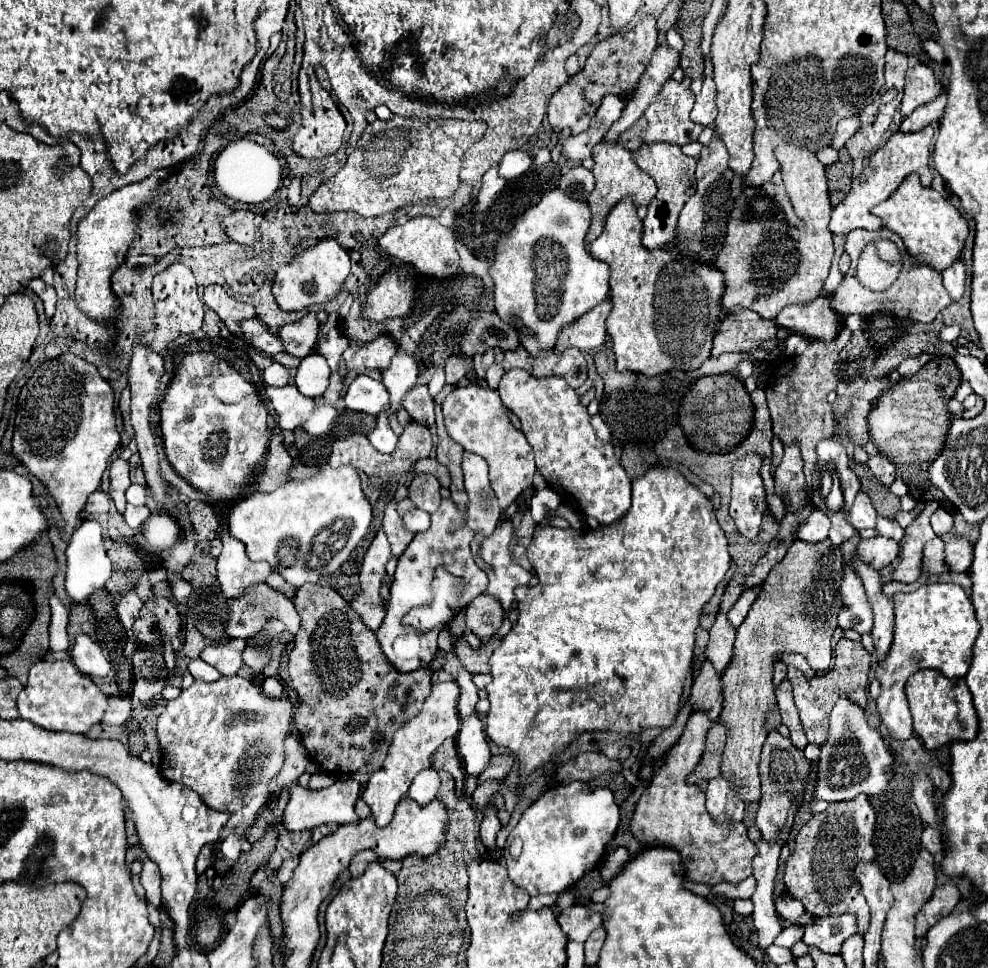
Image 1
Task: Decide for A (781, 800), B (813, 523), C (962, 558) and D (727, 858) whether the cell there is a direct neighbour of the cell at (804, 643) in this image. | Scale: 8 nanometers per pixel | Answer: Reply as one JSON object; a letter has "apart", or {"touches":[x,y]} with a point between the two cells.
{"A":{"touches":[758,767]},"B":{"touches":[810,542]},"C":"apart","D":{"touches":[700,758]}}

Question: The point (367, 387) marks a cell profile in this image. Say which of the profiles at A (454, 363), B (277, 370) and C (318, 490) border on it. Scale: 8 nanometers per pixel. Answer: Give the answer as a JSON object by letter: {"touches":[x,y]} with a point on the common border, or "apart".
{"A":"apart","B":"apart","C":"apart"}

